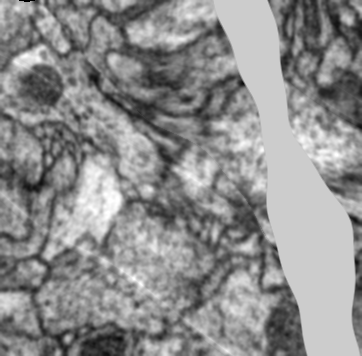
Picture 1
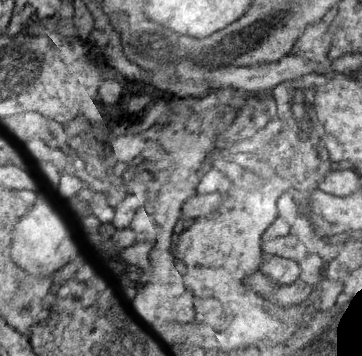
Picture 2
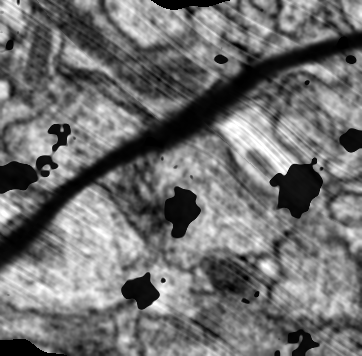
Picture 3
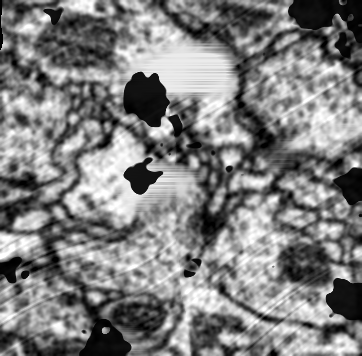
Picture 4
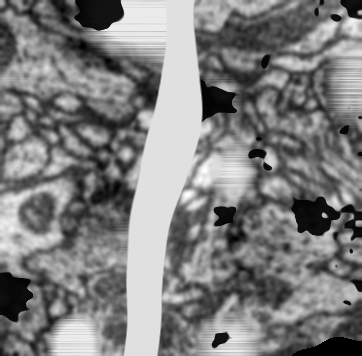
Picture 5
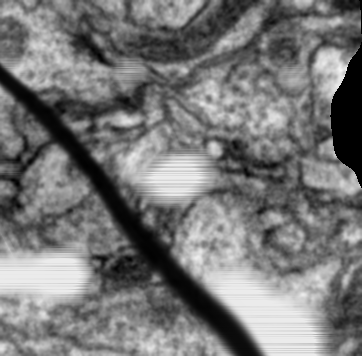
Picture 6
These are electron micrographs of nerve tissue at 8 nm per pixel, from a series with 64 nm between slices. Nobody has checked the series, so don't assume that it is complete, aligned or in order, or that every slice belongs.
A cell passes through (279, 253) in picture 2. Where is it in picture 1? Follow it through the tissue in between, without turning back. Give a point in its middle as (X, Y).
(275, 276)

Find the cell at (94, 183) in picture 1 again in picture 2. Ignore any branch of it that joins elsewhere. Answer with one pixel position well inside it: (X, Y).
(52, 234)

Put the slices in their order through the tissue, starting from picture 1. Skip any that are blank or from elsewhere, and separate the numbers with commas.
1, 4, 3, 6, 5, 2

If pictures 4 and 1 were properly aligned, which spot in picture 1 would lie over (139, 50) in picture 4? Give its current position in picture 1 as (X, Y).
(79, 91)

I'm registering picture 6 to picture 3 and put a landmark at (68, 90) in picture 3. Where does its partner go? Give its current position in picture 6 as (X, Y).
(246, 68)

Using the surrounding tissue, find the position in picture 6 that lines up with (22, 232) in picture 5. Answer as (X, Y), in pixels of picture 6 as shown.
(59, 191)

